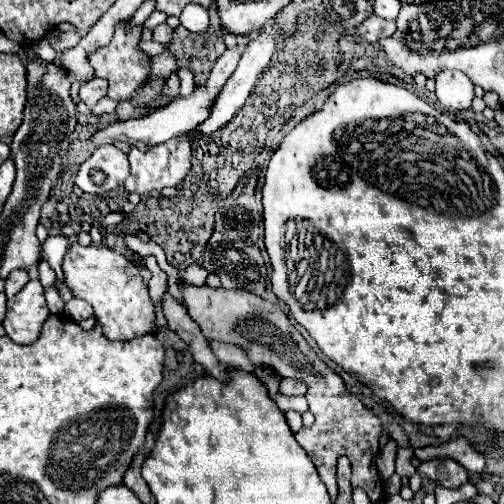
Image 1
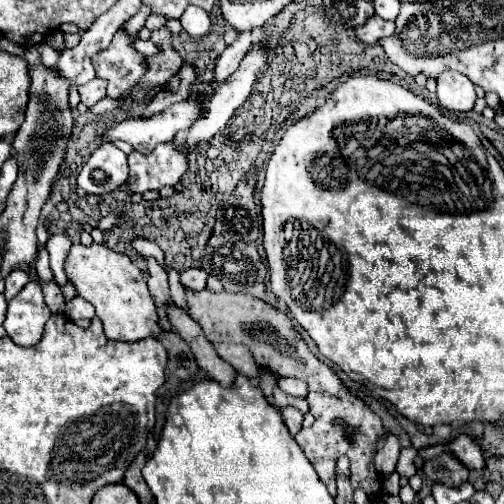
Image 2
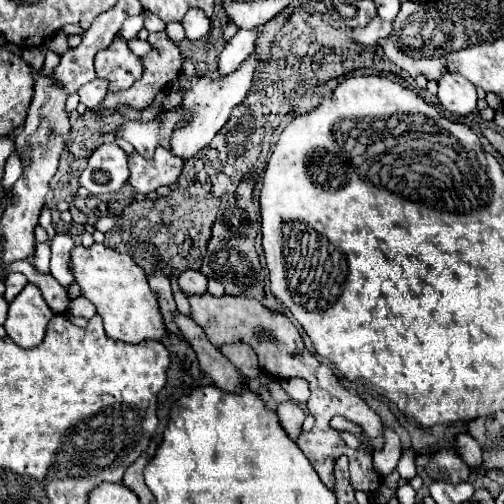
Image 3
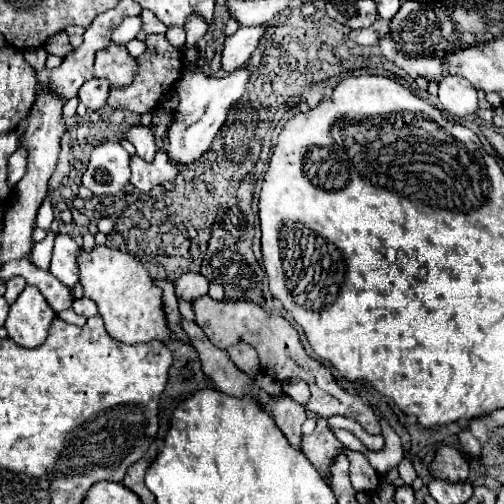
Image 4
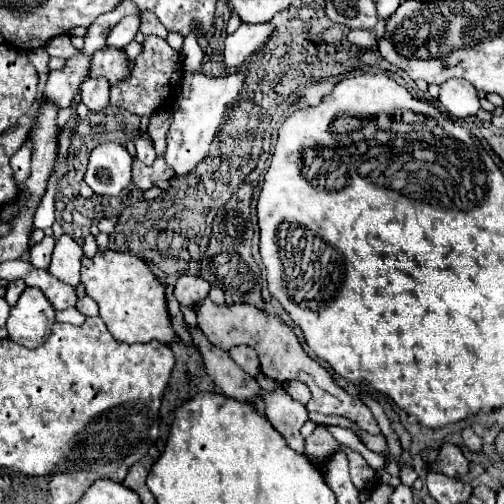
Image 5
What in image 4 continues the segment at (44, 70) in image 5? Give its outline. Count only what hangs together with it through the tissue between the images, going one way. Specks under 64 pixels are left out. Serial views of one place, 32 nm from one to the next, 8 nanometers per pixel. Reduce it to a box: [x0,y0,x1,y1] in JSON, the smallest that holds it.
[24,48,48,72]

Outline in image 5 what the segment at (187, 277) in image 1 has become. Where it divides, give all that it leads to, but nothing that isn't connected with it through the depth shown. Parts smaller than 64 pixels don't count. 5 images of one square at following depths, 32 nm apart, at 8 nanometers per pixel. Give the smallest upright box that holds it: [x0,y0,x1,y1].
[174,276,210,308]

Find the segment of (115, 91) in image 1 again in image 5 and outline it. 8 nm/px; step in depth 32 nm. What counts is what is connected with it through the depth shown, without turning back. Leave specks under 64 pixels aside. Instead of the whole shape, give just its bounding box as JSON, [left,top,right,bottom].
[90,50,130,83]

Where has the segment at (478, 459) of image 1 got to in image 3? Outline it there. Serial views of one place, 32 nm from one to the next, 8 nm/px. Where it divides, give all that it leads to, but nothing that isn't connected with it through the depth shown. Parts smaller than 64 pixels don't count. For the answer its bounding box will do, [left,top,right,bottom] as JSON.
[456,432,482,466]

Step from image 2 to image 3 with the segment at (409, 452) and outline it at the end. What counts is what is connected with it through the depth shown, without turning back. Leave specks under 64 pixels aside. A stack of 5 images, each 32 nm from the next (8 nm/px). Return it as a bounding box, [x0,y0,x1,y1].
[396,450,417,482]

